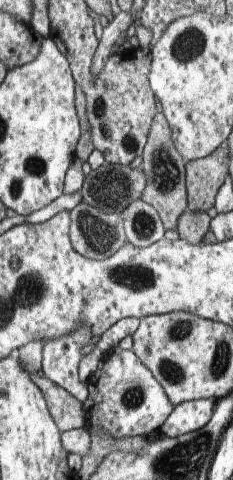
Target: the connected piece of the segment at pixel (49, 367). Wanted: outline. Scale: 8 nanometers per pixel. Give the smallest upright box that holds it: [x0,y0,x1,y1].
[41,324,90,404]

